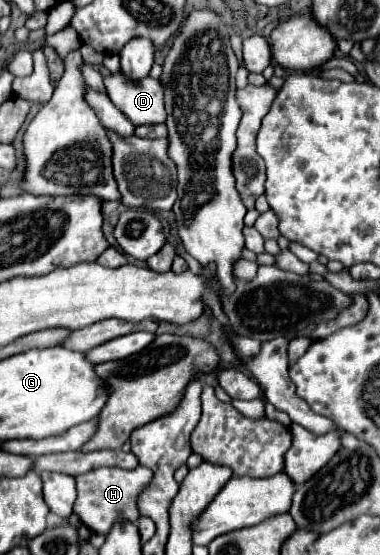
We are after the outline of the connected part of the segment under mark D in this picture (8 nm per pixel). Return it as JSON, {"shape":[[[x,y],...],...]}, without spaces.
{"shape":[[[114,73],[104,77],[104,85],[112,103],[134,125],[164,123],[164,85],[158,79],[146,77],[140,81],[128,81],[122,73]]]}

